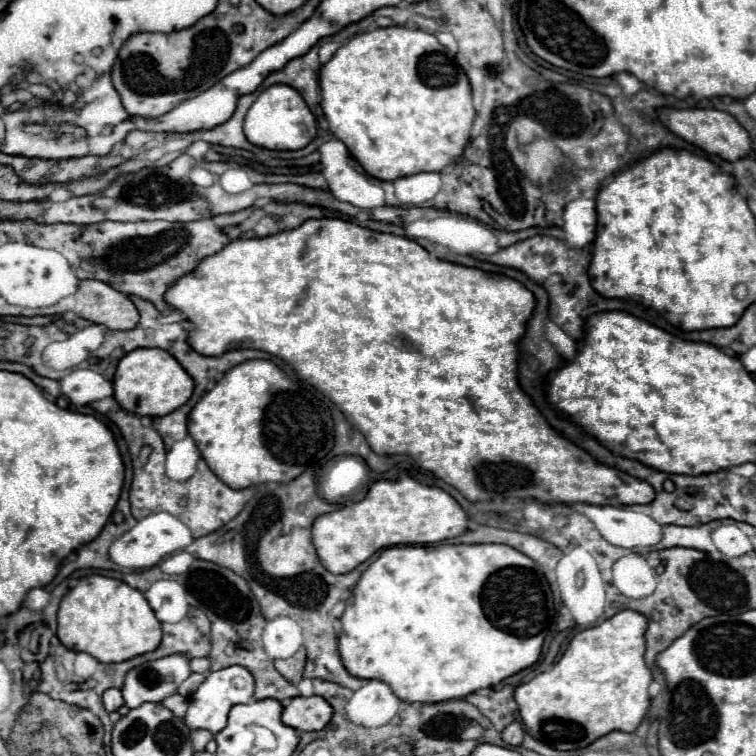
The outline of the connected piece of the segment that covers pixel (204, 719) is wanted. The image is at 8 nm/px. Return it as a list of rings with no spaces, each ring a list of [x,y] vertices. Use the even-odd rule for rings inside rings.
[[[227,666],[225,670],[209,672],[209,676],[203,680],[203,684],[189,698],[189,710],[187,710],[187,716],[185,716],[185,724],[191,730],[203,728],[203,730],[209,730],[215,736],[215,734],[219,734],[227,726],[229,710],[235,704],[249,702],[253,698],[253,690],[255,690],[253,676],[243,666]]]

